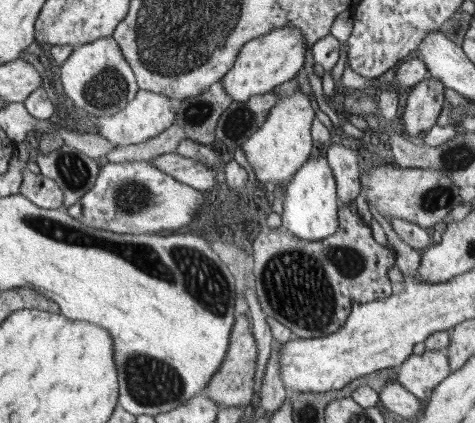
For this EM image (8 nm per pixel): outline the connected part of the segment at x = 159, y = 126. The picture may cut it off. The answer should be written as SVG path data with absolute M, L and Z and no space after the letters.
M139 90L132 102L118 111L114 115L104 115L95 118L96 130L102 138L114 142L120 146L140 144L150 140L172 126L176 120L176 105L178 102L172 101L171 97L162 96L160 93Z

